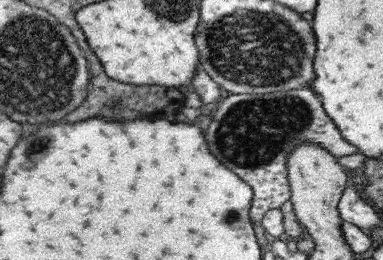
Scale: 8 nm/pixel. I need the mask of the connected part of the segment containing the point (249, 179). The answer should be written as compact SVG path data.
M305 87L258 95L231 94L222 99L207 128L207 144L217 160L244 180L253 191L250 220L259 225L263 216L289 203L291 189L287 176L287 156L301 142L317 144L335 157L359 152L346 142L331 122L317 94Z

